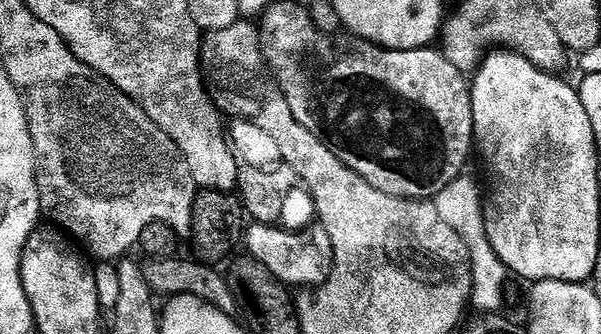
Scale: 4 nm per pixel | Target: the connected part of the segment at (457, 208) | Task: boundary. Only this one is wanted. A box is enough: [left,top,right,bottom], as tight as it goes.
[432,178,508,310]

